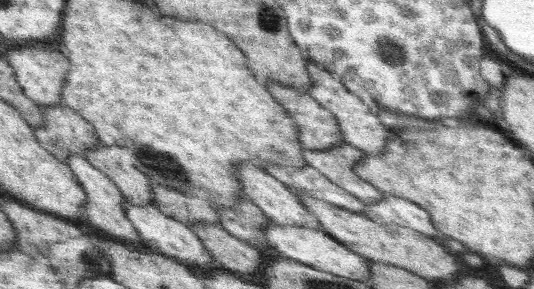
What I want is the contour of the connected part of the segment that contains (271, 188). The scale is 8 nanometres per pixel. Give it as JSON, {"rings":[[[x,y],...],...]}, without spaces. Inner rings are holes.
{"rings":[[[246,163],[240,167],[240,171],[236,169],[236,174],[240,178],[242,191],[244,196],[259,209],[274,223],[278,225],[292,225],[292,227],[308,227],[308,229],[316,229],[321,231],[320,220],[315,217],[304,202],[300,202],[300,198],[290,190],[287,185],[284,185],[278,178],[272,177],[266,170],[254,167],[252,163]]]}

